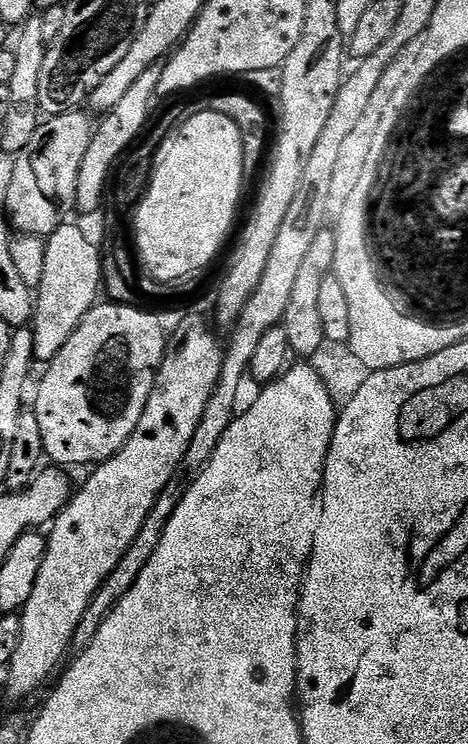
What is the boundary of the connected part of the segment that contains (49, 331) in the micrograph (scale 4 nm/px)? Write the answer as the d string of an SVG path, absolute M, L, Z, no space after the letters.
M66 222L44 240L46 266L42 282L34 289L34 311L30 321L34 338L34 357L37 361L50 362L70 342L70 334L78 330L82 318L96 307L102 292L104 266L102 252L96 244L73 222Z

